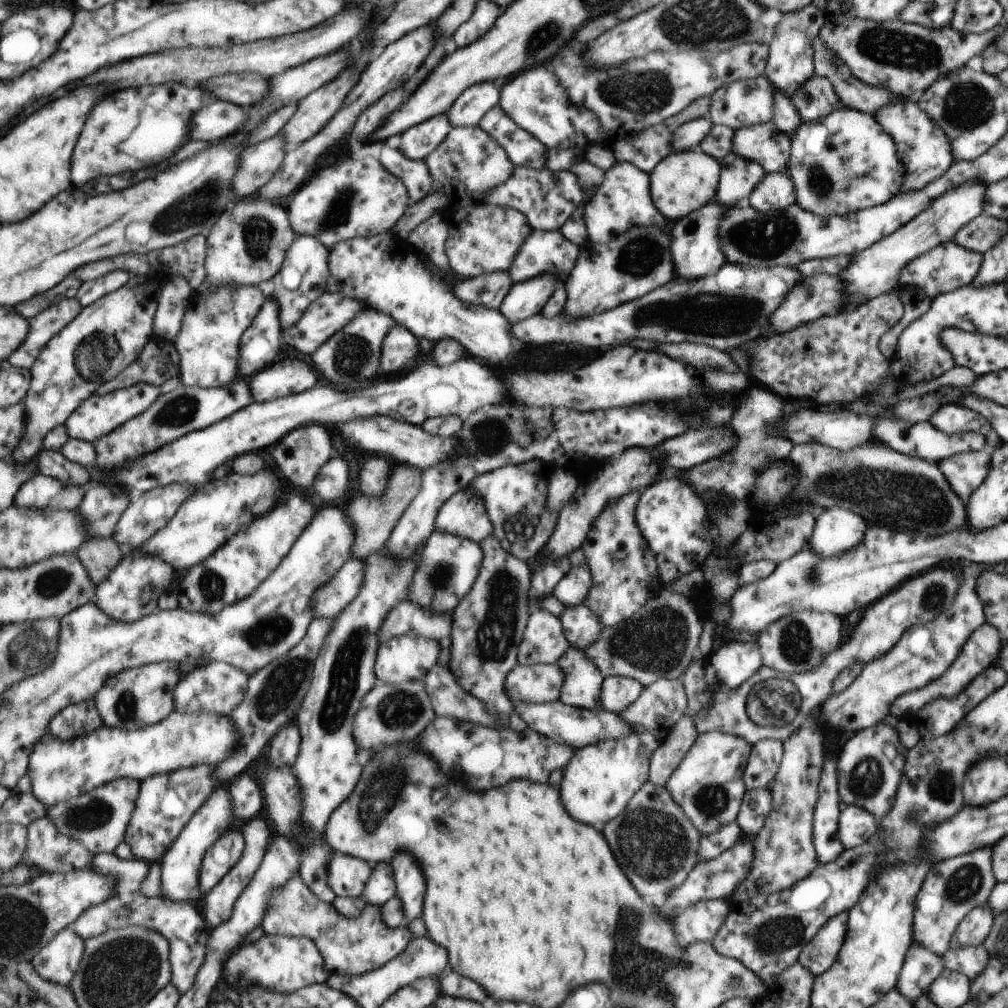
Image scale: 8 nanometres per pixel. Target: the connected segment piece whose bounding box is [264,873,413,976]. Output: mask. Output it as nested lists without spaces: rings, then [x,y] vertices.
[[[301,873],[296,874],[291,882],[274,894],[272,906],[264,920],[264,928],[270,936],[312,938],[323,951],[323,957],[332,973],[352,976],[360,976],[384,966],[402,953],[413,937],[406,924],[388,928],[382,920],[382,908],[374,904],[367,904],[358,918],[340,914],[333,903],[323,901],[308,886]]]

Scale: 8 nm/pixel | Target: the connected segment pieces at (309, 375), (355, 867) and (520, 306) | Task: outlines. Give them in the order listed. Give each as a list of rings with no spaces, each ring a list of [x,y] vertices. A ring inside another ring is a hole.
[[[284,360],[280,364],[274,364],[268,370],[262,370],[260,374],[254,376],[252,380],[252,388],[256,390],[256,400],[266,402],[266,400],[276,400],[280,396],[292,396],[307,390],[316,388],[320,384],[320,376],[318,372],[304,360]]]
[[[336,853],[330,862],[330,886],[337,896],[363,896],[373,866],[361,858]]]
[[[542,274],[522,284],[513,284],[511,292],[504,298],[502,310],[508,322],[522,322],[531,316],[541,314],[552,294],[560,286],[559,278],[552,274]]]

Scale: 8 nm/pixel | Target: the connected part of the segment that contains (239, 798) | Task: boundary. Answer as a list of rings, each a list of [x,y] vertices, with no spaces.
[[[245,771],[232,781],[231,789],[232,804],[238,818],[248,822],[265,815],[265,790],[256,782],[254,776]]]

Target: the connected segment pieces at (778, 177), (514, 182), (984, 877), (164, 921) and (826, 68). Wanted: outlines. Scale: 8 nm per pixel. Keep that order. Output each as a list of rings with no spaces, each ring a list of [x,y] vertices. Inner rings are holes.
[[[786,172],[767,174],[746,203],[763,213],[787,209],[796,203],[794,180]]]
[[[521,166],[515,168],[515,173],[503,185],[496,186],[496,190],[488,190],[486,203],[519,210],[526,215],[532,230],[561,231],[563,225],[584,203],[579,178],[570,171],[530,170]]]
[[[991,846],[979,848],[970,854],[937,862],[928,872],[917,894],[913,916],[914,940],[920,946],[943,957],[963,918],[971,910],[987,904],[992,889],[998,884],[992,870],[991,852]]]
[[[112,853],[96,856],[94,864],[96,864],[94,866],[96,870],[104,870],[104,876],[120,874],[124,878],[124,882],[120,884],[122,886],[120,894],[116,894],[116,898],[106,900],[104,904],[98,904],[98,906],[92,906],[90,910],[86,910],[86,913],[72,927],[85,939],[100,936],[110,928],[125,928],[131,925],[147,930],[160,930],[172,944],[173,983],[178,986],[182,995],[188,994],[196,986],[198,974],[200,974],[202,966],[206,964],[208,944],[210,944],[212,936],[208,932],[207,920],[200,905],[192,904],[192,902],[168,900],[163,897],[163,894],[152,897],[144,894],[142,884],[150,874],[151,863],[149,861],[138,858],[125,860]]]
[[[820,36],[814,38],[812,48],[814,48],[815,73],[830,80],[842,106],[875,115],[880,108],[902,101],[900,96],[892,94],[888,88],[870,86],[856,78],[856,75],[852,74],[851,67],[842,58],[838,58],[820,40]]]

